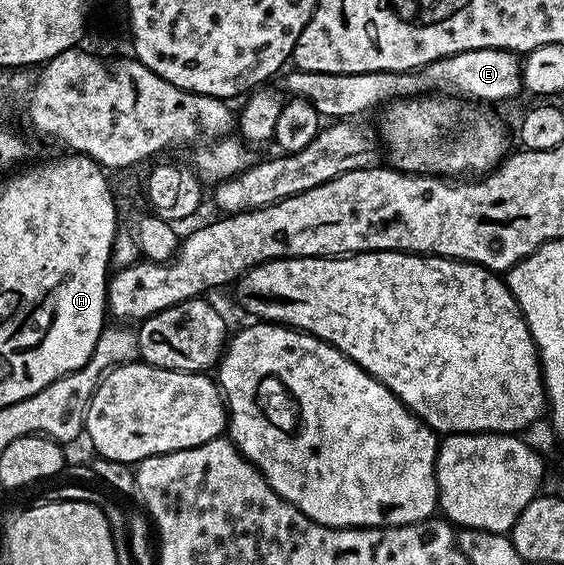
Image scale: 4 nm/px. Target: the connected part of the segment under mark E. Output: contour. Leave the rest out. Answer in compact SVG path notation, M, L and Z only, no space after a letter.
M476 49L456 53L418 67L415 71L316 73L290 69L281 76L281 79L281 90L287 96L307 99L318 114L330 121L350 121L358 117L354 115L362 115L380 103L386 105L391 101L421 97L431 93L441 93L446 97L463 97L465 100L487 105L486 103L502 103L505 99L512 98L517 91L523 90L519 56L513 51L504 49Z

